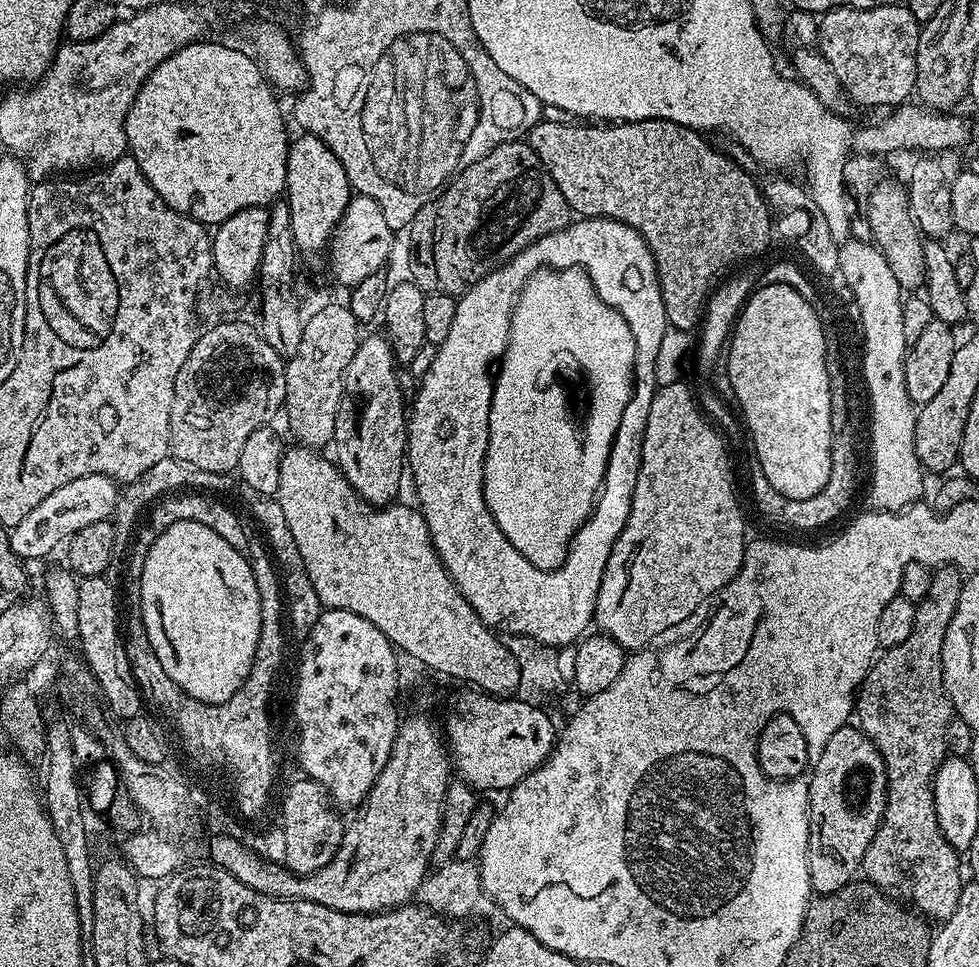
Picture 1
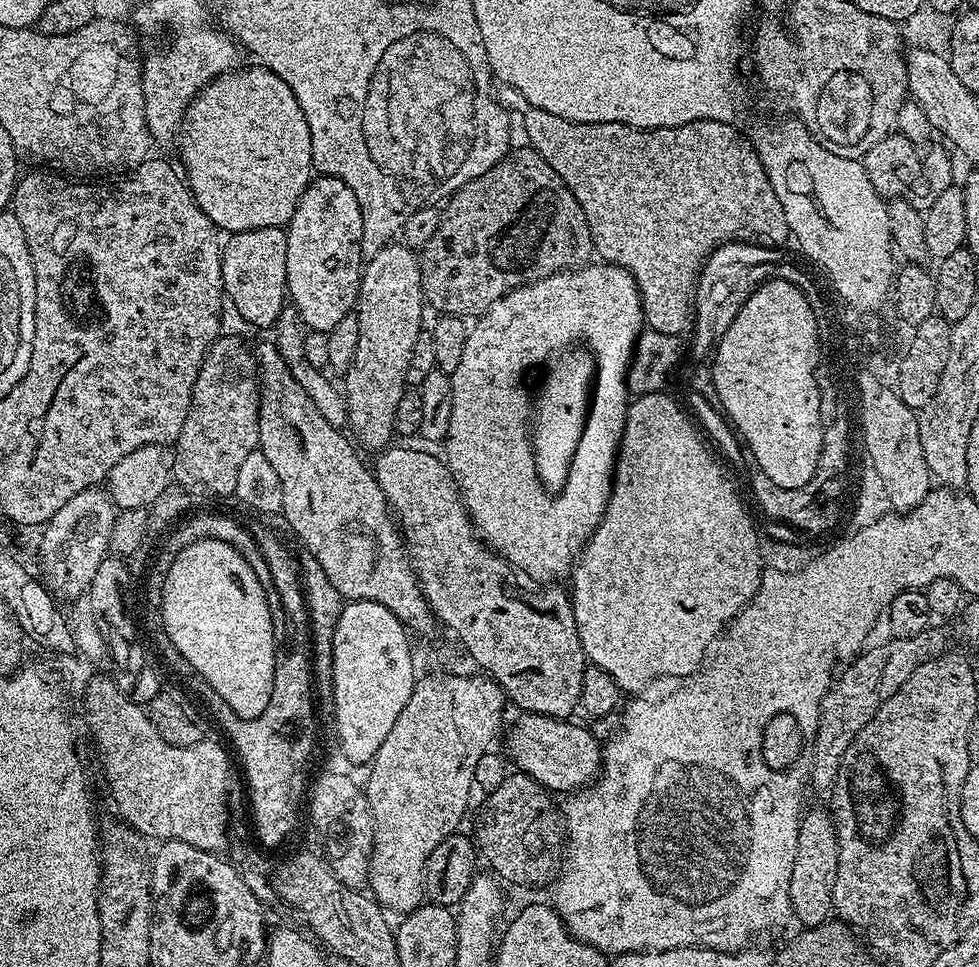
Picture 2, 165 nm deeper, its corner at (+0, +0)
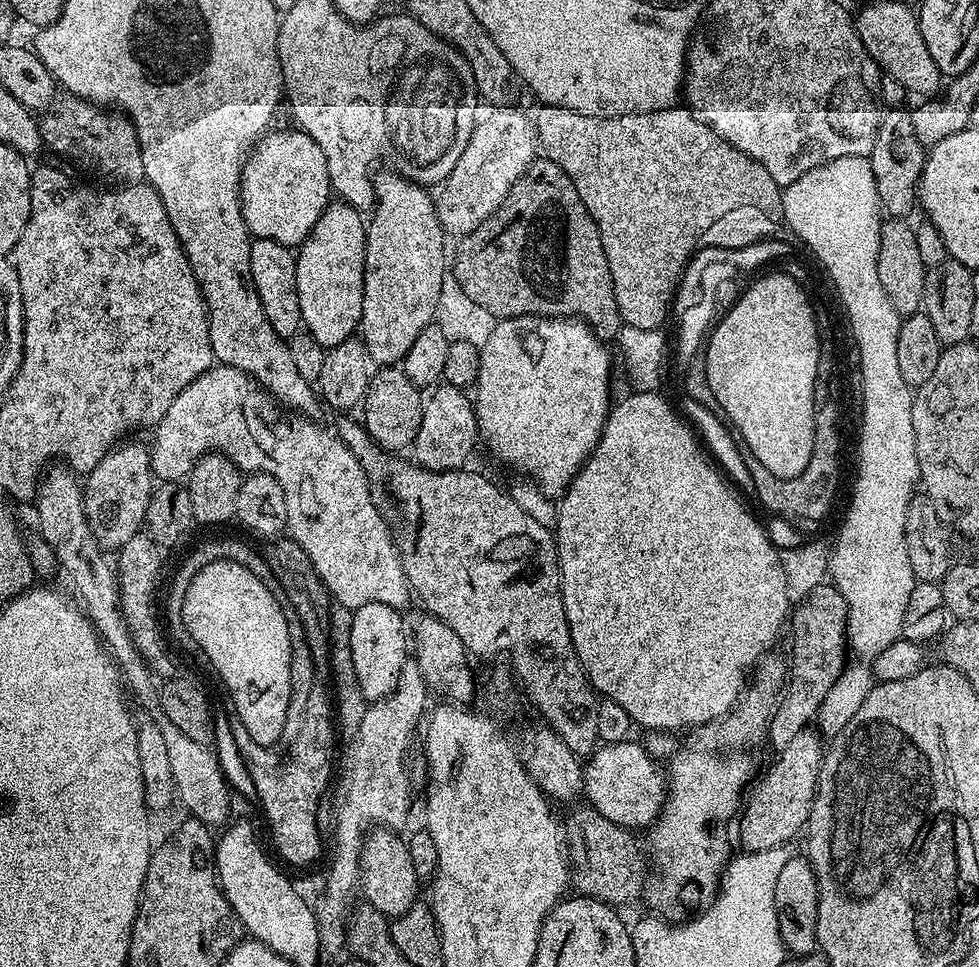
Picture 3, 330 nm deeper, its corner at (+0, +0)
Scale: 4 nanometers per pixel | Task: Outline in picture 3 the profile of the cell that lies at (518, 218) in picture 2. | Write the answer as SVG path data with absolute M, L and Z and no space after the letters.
M537 158L532 161L532 165L514 182L510 194L498 206L498 210L478 230L474 230L469 236L463 237L459 241L460 249L456 252L456 280L460 283L460 288L477 304L480 308L485 308L487 315L492 318L507 318L509 316L554 316L557 318L575 318L584 321L593 332L605 342L615 341L619 337L622 327L620 312L616 309L616 299L614 298L614 282L610 278L610 266L606 262L606 250L602 250L602 238L598 234L598 226L594 218L590 218L590 210L578 198L578 190L574 190L574 182L552 160L547 158Z

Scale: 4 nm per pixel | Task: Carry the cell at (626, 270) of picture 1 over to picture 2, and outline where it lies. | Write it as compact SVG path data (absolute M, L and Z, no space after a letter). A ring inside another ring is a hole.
M589 262L582 268L556 272L532 284L524 284L498 298L498 302L494 302L494 306L490 306L471 325L466 350L462 350L462 362L458 362L458 370L450 373L452 413L448 434L442 441L442 456L460 491L460 501L472 519L477 536L492 551L500 553L513 569L521 573L524 571L536 580L544 580L536 582L560 582L563 576L565 579L584 543L600 524L612 493L612 473L616 470L616 455L620 452L628 417L628 366L632 362L636 340L644 327L644 306L634 278L616 264ZM576 339L588 343L586 348L594 361L594 391L590 396L582 438L578 438L578 446L570 462L568 477L553 495L541 484L536 472L536 453L530 435L530 392L528 396L520 379L524 372L538 367L540 363L543 365L553 355L551 352L555 348Z

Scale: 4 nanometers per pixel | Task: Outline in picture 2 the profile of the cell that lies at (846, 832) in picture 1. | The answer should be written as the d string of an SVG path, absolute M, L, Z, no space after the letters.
M807 809L800 817L798 850L794 850L794 870L790 870L791 915L797 916L804 928L817 928L833 915L834 874L838 874L838 844L832 817L825 809Z

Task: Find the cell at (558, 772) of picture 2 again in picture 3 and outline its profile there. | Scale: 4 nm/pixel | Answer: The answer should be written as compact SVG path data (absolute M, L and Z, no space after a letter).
M629 738L613 744L601 743L587 757L583 769L584 796L602 818L610 818L610 822L629 830L644 830L656 822L666 795L666 776L640 742Z

